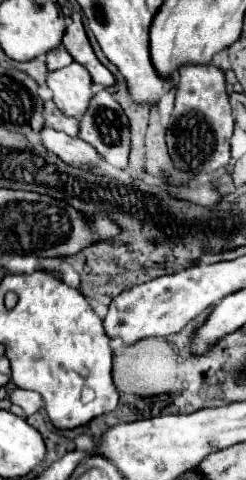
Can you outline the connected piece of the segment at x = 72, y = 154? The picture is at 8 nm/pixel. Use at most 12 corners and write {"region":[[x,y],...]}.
{"region":[[44,126],[42,144],[66,164],[100,166],[90,144]]}

